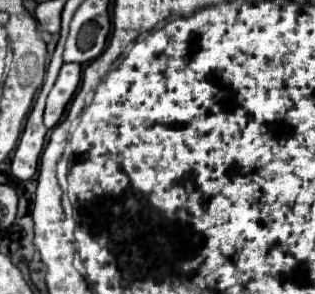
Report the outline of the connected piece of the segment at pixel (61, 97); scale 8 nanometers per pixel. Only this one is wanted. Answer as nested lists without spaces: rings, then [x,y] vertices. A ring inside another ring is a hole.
[[[64,63],[60,69],[60,75],[56,79],[56,85],[52,87],[48,101],[46,101],[46,111],[44,111],[44,125],[52,129],[60,117],[64,115],[64,109],[68,101],[72,99],[76,87],[80,83],[80,65],[78,63]]]

